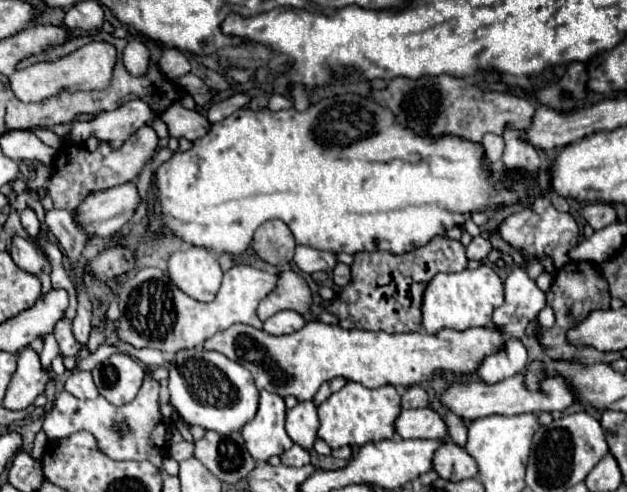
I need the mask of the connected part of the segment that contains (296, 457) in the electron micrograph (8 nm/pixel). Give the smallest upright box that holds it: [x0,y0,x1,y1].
[281,444,309,468]

